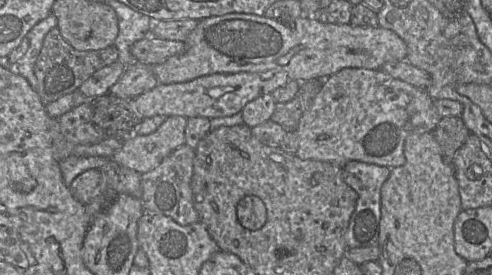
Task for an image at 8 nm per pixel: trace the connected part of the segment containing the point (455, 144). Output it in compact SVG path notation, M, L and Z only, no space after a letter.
M449 116L441 118L433 133L444 160L452 163L455 154L466 141L470 131L460 116Z

